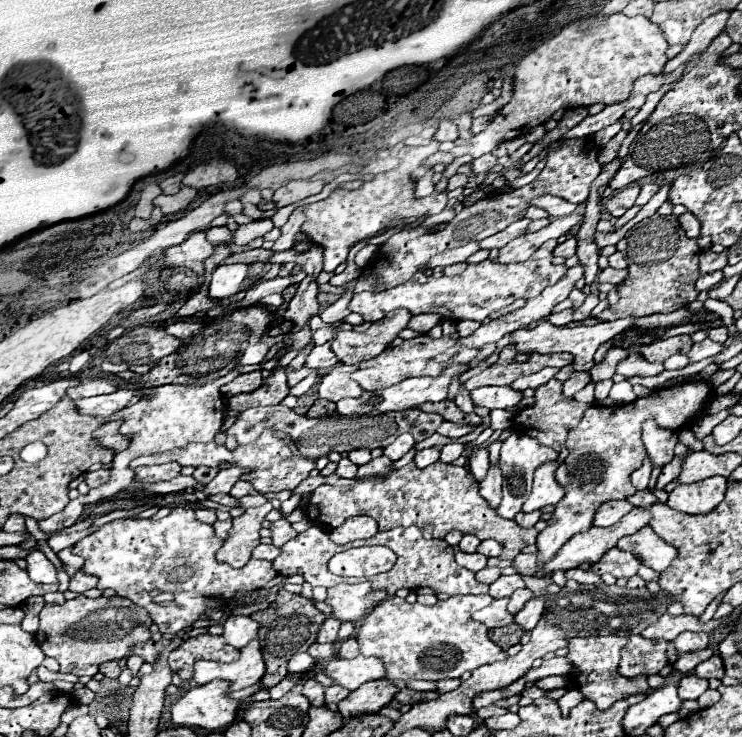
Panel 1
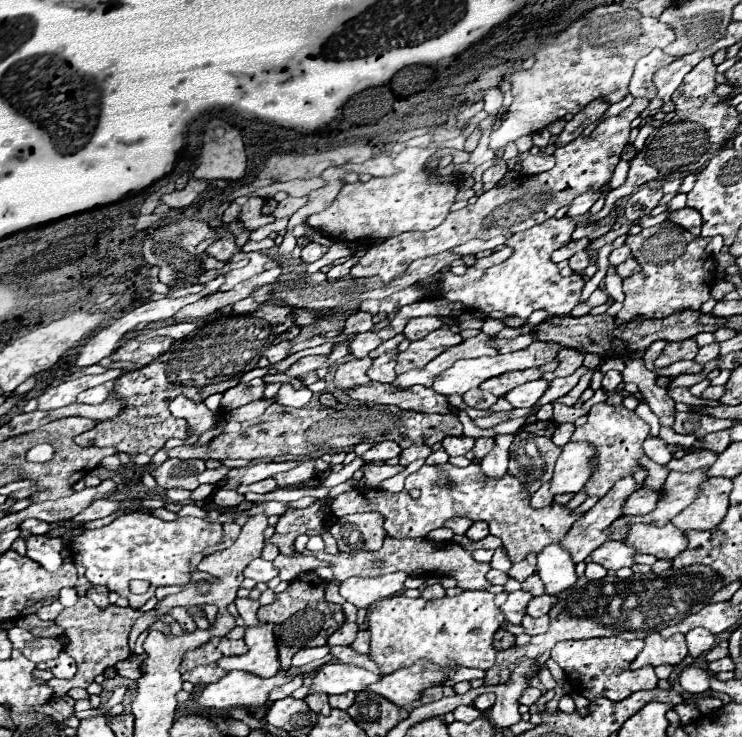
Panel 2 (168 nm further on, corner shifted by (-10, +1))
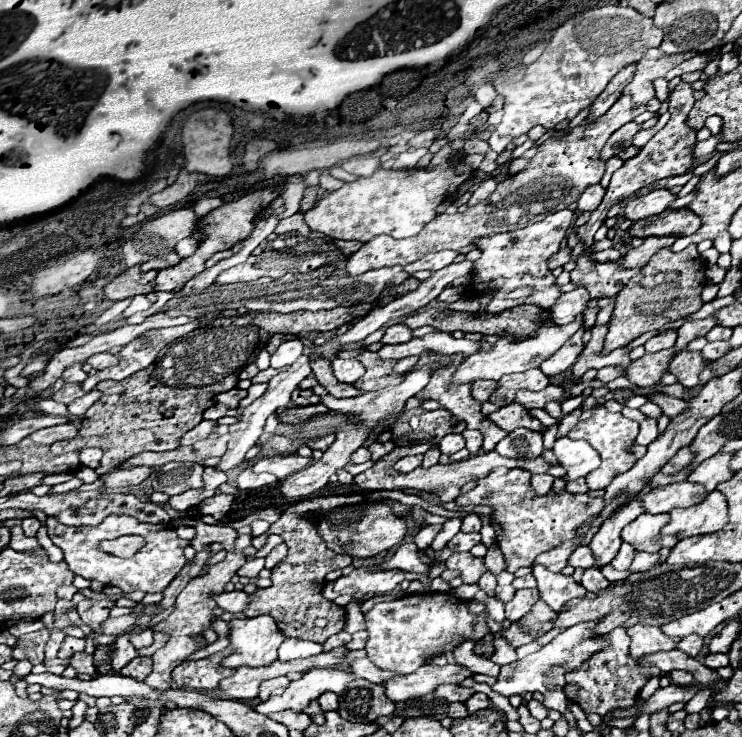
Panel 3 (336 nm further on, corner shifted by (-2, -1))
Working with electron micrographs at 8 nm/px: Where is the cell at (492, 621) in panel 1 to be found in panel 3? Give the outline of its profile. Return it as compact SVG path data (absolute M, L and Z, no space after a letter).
M531 588L531 590L517 590L513 600L509 600L505 604L505 614L511 622L517 622L519 618L523 618L531 606L539 600L539 590L537 588Z

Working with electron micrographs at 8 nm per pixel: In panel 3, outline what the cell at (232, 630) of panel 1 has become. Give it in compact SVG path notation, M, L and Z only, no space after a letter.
M233 590L233 592L221 592L213 594L217 606L221 606L227 612L243 612L243 606L247 606L249 596L243 590Z

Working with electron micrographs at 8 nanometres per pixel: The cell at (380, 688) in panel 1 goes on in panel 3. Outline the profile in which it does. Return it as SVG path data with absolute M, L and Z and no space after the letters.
M423 664L419 670L407 676L391 678L389 682L385 682L385 690L393 702L407 702L431 694L441 684L459 684L471 676L473 672L459 664L445 664L445 666Z

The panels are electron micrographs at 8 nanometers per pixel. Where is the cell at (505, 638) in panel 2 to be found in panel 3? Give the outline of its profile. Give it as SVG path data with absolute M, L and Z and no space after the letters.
M487 634L487 636L483 636L479 642L475 642L475 648L473 648L473 652L477 654L477 656L483 656L483 658L489 658L491 654L493 654L493 634Z

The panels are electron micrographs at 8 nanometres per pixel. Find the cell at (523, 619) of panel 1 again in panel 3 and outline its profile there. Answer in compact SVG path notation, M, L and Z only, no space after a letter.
M511 624L507 630L503 630L503 638L505 638L505 640L509 640L513 648L519 648L519 646L523 646L523 644L531 642L531 638L529 638L527 634L523 634L523 632L519 630L519 626L517 626L517 624Z

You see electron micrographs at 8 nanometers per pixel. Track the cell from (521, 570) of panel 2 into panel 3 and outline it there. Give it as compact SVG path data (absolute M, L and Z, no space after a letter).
M501 572L499 576L497 576L497 588L495 588L495 592L493 592L493 596L497 598L497 600L501 600L501 602L509 602L511 598L513 598L513 594L515 594L515 588L513 588L513 574L511 572Z

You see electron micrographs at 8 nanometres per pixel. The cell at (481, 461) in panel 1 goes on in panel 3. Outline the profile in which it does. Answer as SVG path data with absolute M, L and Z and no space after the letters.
M465 430L463 432L463 438L467 440L467 450L471 454L477 454L479 448L481 448L481 442L483 442L483 436L479 430Z

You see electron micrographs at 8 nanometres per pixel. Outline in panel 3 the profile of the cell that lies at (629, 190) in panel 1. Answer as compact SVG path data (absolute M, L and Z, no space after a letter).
M653 190L645 196L637 196L633 200L627 202L625 206L625 218L629 220L641 220L641 218L649 218L655 214L661 214L663 210L669 208L669 204L675 200L677 196L671 190Z

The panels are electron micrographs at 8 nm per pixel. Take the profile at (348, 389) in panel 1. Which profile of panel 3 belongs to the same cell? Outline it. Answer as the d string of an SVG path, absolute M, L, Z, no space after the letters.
M335 358L333 360L333 372L335 372L339 382L353 384L357 378L361 378L365 374L365 368L363 368L363 364L359 360L341 360L341 358Z

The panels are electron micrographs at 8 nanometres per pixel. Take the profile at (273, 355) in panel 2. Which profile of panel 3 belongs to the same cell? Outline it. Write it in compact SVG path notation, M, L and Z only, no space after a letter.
M295 338L289 342L283 342L277 352L271 356L271 368L285 368L291 366L303 352L303 344Z

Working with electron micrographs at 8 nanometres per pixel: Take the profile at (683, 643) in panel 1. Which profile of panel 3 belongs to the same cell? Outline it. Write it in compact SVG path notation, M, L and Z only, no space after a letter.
M689 634L689 636L685 636L685 638L677 644L677 648L683 650L685 654L689 654L689 656L697 656L699 650L701 650L701 646L703 646L703 638L701 638L699 634Z

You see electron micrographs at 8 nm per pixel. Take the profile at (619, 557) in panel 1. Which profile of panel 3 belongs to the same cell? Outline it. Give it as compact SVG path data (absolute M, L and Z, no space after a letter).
M579 546L573 554L571 554L571 558L569 558L569 566L573 566L573 568L593 568L595 566L595 558L593 558L593 554L591 554L591 550L587 548L587 546Z

